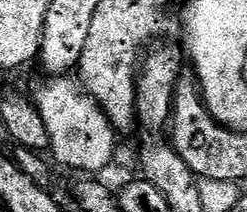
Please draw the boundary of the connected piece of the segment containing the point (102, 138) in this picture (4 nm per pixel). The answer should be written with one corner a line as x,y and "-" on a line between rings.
54,77
49,81
54,92
50,92
46,87
40,88
38,95
36,94
36,102
39,113
44,117
44,125
48,125
49,150
54,151
53,162
63,163
64,166
71,167
74,171
90,171
86,173
102,171
106,166
111,166
116,150
116,142
114,143
116,132
106,114
100,109
98,102
87,93
77,78

